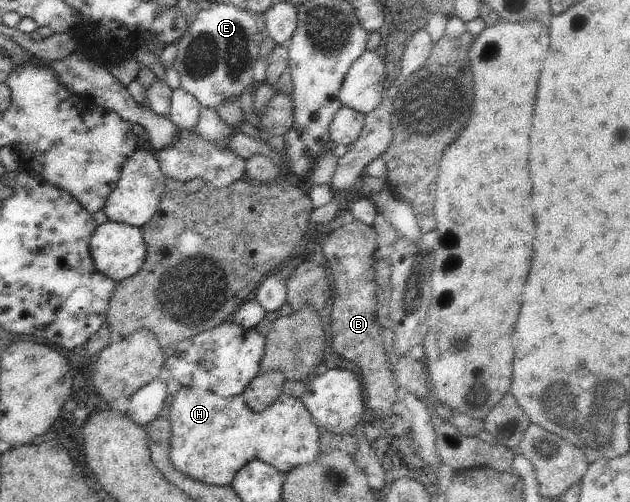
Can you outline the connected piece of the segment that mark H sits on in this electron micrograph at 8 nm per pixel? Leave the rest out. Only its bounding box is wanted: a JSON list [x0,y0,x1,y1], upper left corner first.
[166,387,259,486]

